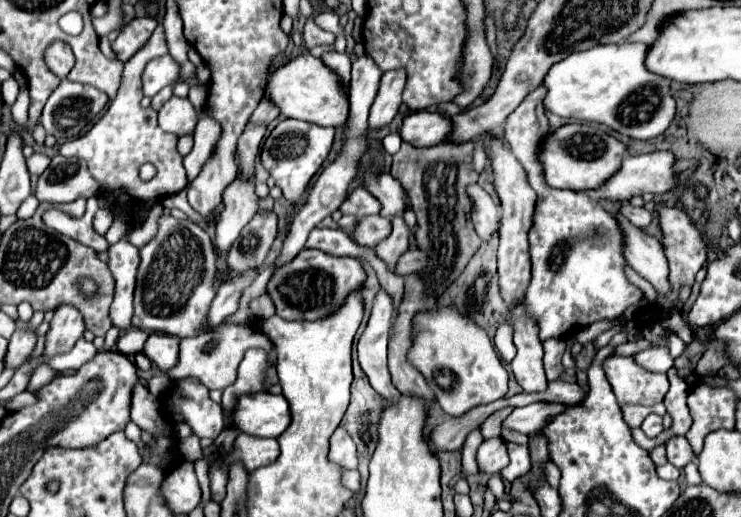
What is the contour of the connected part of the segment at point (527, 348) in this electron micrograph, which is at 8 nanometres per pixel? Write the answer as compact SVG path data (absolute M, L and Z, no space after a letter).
M524 310L518 316L510 316L514 322L514 346L516 356L510 362L510 368L516 376L516 382L524 392L546 392L548 380L542 368L542 344L536 336L536 324L532 320L524 320Z

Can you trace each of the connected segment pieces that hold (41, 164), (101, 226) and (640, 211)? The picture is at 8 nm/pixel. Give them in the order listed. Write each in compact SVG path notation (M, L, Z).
M32 154L28 160L26 160L26 164L28 164L28 170L30 170L30 174L36 174L36 176L40 176L46 168L48 168L48 164L50 164L50 158L46 156L46 154Z
M98 210L94 216L94 230L98 234L106 234L110 224L112 224L112 214L108 210Z
M624 204L624 206L620 208L620 214L622 214L630 224L634 224L634 226L640 228L640 230L646 230L646 228L652 224L652 220L654 220L654 212L646 210L644 206L642 206L642 208L634 208L634 206L630 206L630 204Z

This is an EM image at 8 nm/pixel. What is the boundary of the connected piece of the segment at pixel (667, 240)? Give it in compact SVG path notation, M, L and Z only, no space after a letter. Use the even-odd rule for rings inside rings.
M662 208L658 216L660 216L660 228L664 230L664 252L670 264L670 280L674 284L674 294L668 300L676 300L682 284L694 284L696 272L706 262L706 246L702 234L696 232L694 224L690 222L690 218L682 208Z

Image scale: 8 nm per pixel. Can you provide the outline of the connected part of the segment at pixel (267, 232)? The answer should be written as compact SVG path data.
M260 208L242 228L236 244L228 252L228 268L238 274L248 268L262 268L274 238L278 236L278 216L274 210Z

